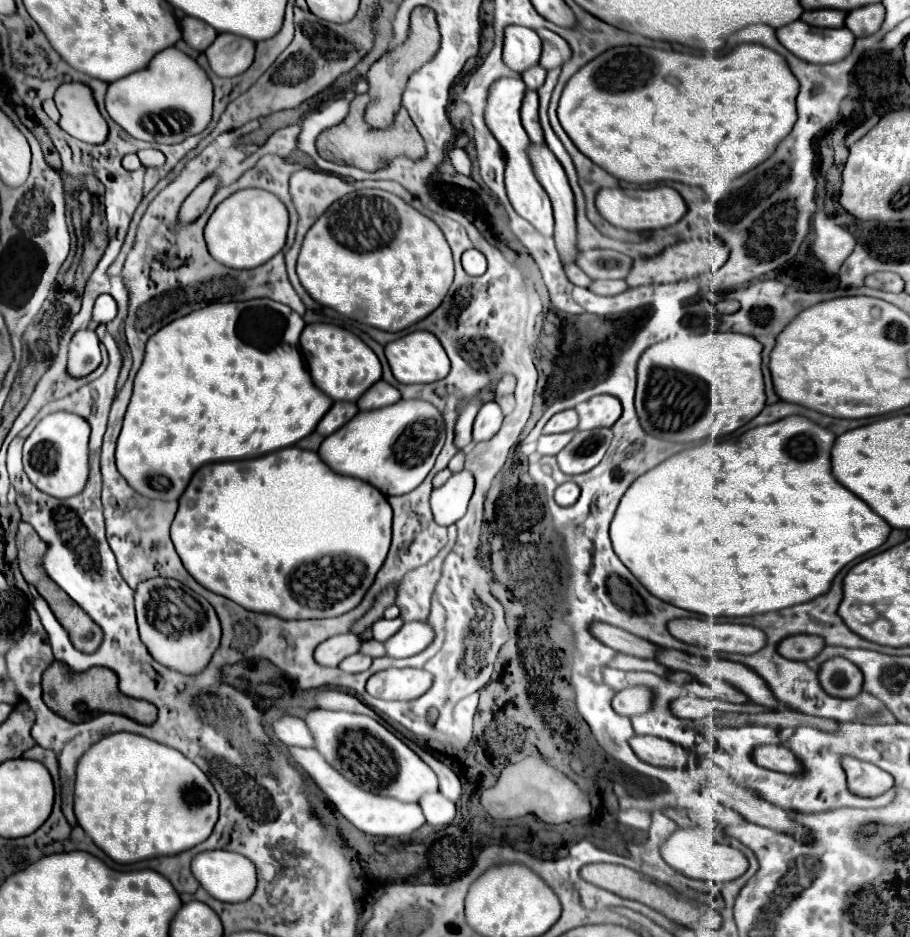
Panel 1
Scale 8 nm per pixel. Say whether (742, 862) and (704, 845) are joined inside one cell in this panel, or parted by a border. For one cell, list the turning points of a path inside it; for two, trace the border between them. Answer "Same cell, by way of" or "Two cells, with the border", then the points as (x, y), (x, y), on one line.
Same cell, by way of (732, 864)

